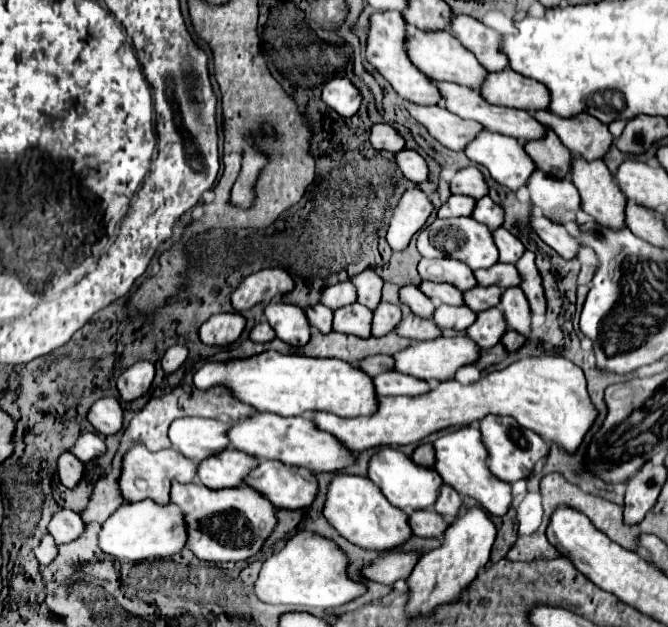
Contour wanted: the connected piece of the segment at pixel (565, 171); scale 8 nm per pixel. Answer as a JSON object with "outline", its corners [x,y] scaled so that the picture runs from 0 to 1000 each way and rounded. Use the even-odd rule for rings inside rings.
{"outline":[[[820,209],[817,222],[793,225],[784,231],[787,244],[799,254],[802,266],[829,285],[850,285],[856,263],[856,241],[841,231],[841,225]]]}

